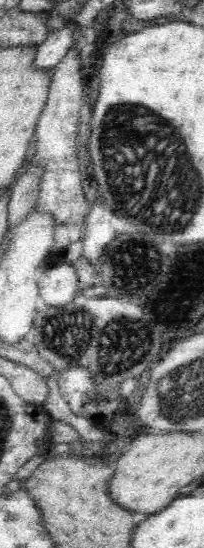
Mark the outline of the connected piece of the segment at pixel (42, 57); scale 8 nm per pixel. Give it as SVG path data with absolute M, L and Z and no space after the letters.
M69 23L69 25L60 29L60 31L49 33L48 37L36 47L31 65L36 67L40 73L42 71L50 73L53 67L56 67L62 61L70 44L74 41L72 36L75 28L74 24Z

